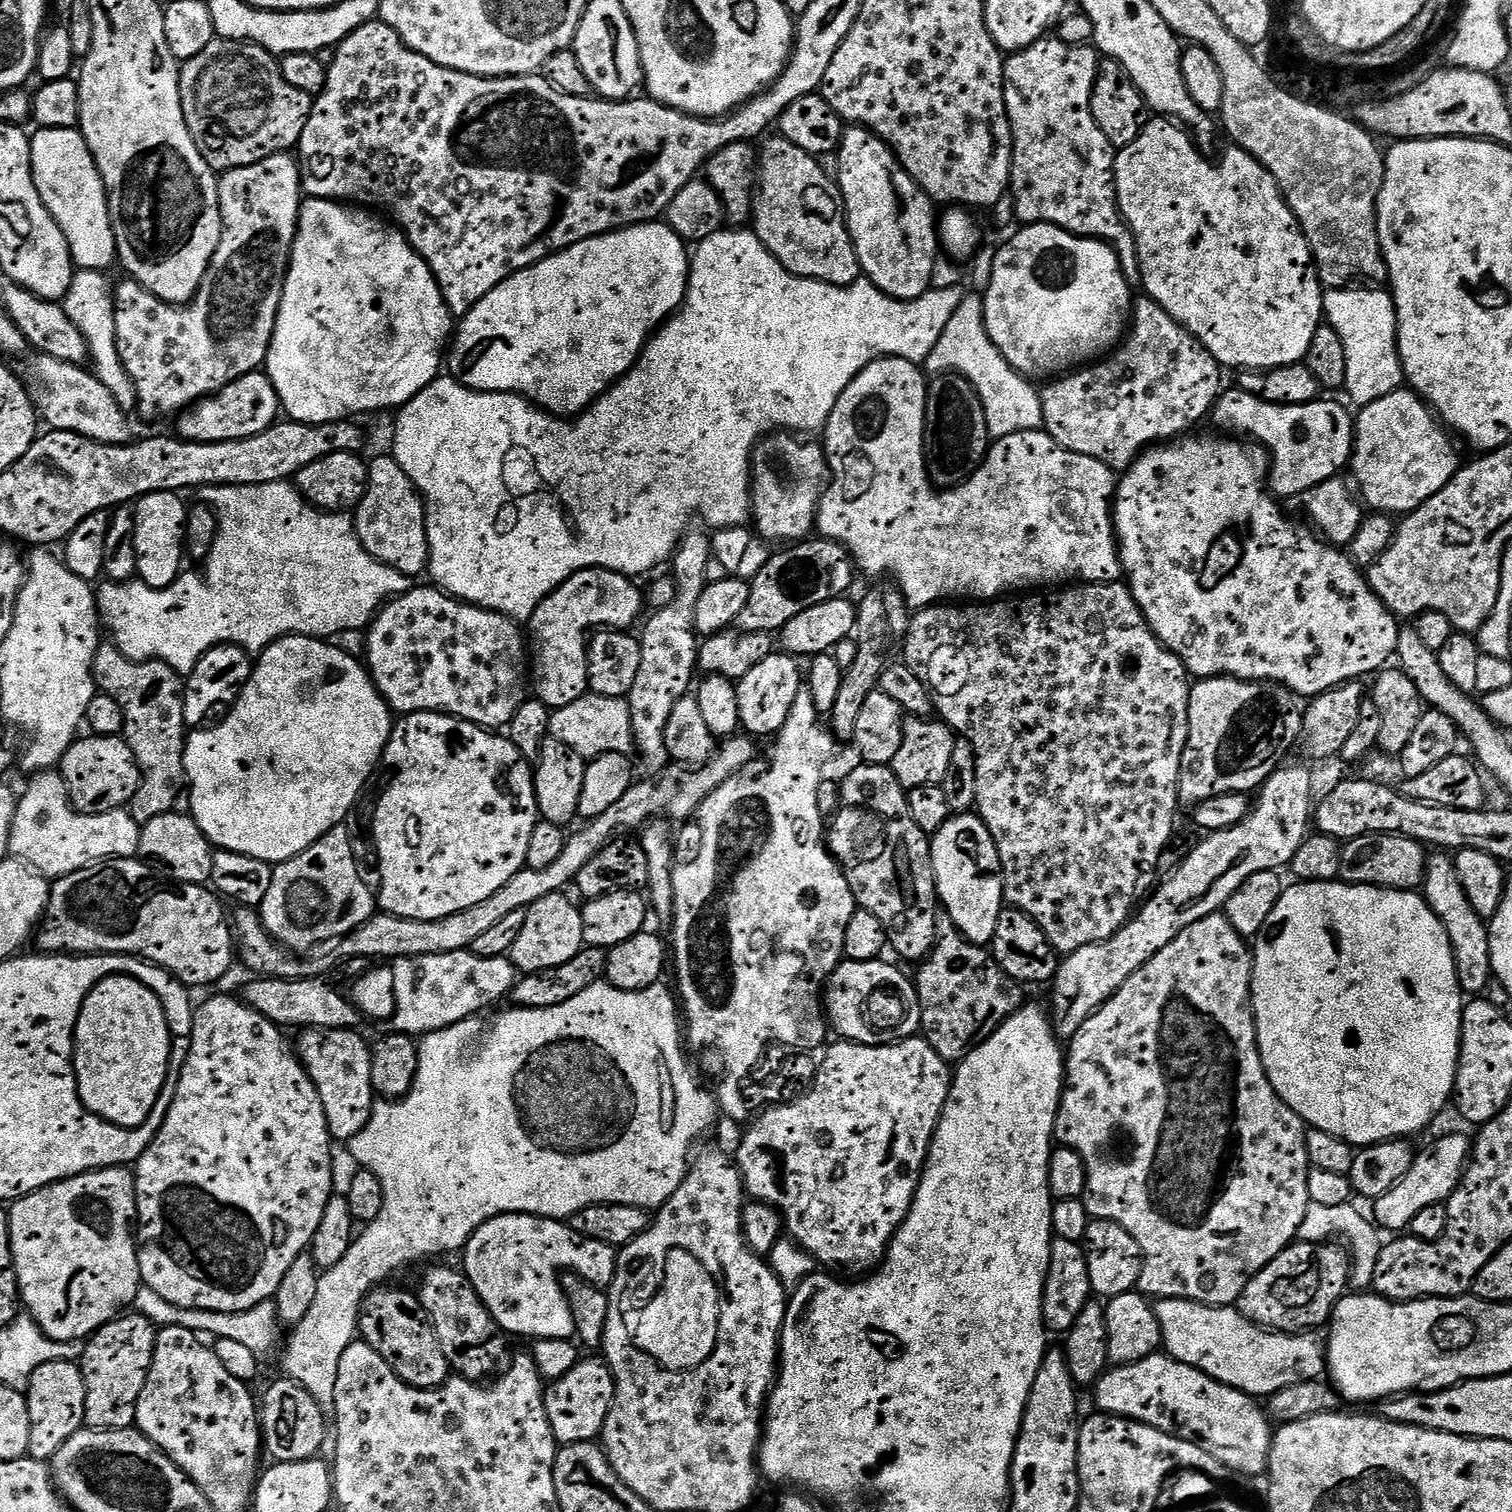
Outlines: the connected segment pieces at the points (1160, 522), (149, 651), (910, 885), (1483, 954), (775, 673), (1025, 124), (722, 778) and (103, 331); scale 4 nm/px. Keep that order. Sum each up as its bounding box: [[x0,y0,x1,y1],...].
[[1112,434,1401,698],[95,482,414,677],[847,763,938,962],[1422,850,1494,993],[736,654,802,738],[1004,38,1140,285],[338,734,758,961],[62,271,122,393]]

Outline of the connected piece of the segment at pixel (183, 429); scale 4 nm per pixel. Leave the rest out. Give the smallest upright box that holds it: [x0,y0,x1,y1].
[179,370,281,442]

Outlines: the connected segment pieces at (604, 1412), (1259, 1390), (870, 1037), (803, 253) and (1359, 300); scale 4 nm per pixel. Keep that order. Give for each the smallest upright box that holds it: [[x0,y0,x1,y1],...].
[[544,1358,616,1445],[1160,1300,1326,1398],[826,959,921,1044],[751,135,862,288],[1324,288,1405,406]]

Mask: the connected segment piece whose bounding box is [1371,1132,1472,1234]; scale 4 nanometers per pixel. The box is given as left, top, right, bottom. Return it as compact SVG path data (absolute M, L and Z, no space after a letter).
M1452 1132L1449 1136L1434 1141L1425 1152L1417 1151L1412 1161L1412 1169L1371 1205L1371 1219L1381 1229L1384 1227L1386 1231L1392 1232L1388 1234L1400 1234L1411 1229L1414 1218L1418 1218L1422 1210L1435 1204L1444 1204L1451 1198L1452 1191L1460 1185L1460 1178L1464 1174L1471 1151L1472 1140L1460 1132Z

